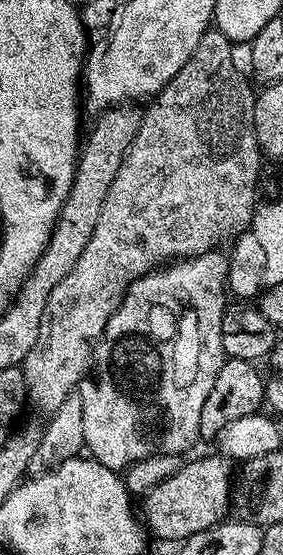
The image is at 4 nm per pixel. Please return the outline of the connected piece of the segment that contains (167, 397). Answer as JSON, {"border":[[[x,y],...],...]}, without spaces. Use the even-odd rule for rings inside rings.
{"border":[[[212,250],[205,254],[201,254],[200,256],[193,256],[186,260],[177,260],[168,263],[166,266],[156,268],[154,272],[148,272],[147,275],[137,278],[128,286],[127,293],[123,295],[122,302],[119,303],[117,310],[109,318],[109,322],[105,326],[102,340],[95,345],[95,351],[93,353],[93,376],[95,372],[95,381],[91,381],[91,378],[84,379],[83,383],[80,384],[77,389],[77,395],[81,398],[83,409],[85,410],[85,448],[89,453],[90,459],[95,460],[99,464],[104,464],[107,468],[126,470],[131,464],[136,463],[141,459],[149,458],[151,455],[183,454],[185,453],[184,451],[186,448],[189,447],[194,440],[197,440],[197,437],[199,436],[199,423],[201,422],[201,406],[205,406],[205,398],[209,398],[209,390],[213,390],[213,378],[217,378],[217,370],[221,370],[221,366],[225,359],[223,347],[221,346],[221,318],[229,303],[229,289],[227,287],[227,256],[224,255],[224,253],[221,253],[222,251]]]}

